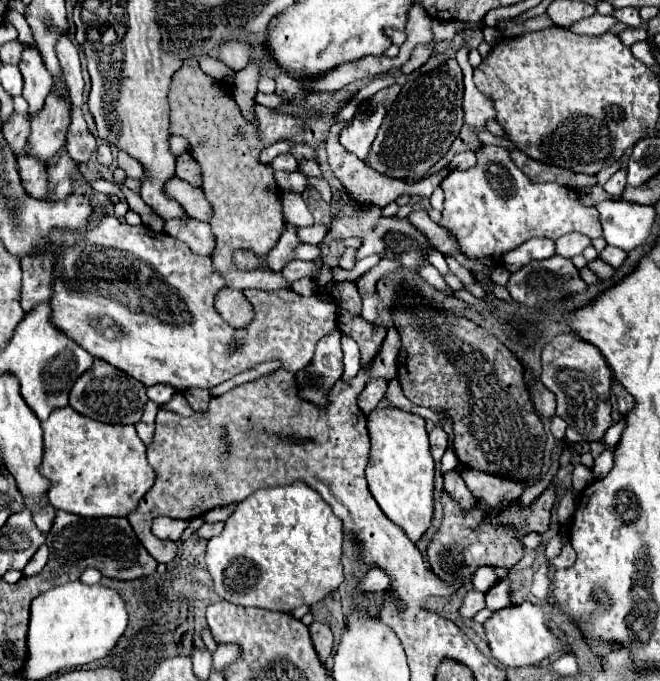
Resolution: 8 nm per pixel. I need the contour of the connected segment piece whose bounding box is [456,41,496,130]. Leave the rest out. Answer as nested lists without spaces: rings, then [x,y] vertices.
[[[464,41],[464,45],[456,54],[456,60],[464,74],[464,120],[474,130],[478,126],[484,128],[486,120],[496,118],[496,114],[494,114],[492,102],[484,94],[480,94],[472,82],[472,66],[470,66],[468,55],[469,47]]]

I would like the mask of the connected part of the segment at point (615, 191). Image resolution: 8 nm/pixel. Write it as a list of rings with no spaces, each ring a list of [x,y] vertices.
[[[620,168],[606,184],[604,184],[604,190],[612,196],[620,196],[620,192],[624,190],[626,186],[626,168]]]

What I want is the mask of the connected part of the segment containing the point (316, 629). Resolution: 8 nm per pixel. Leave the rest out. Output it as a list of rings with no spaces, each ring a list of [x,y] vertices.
[[[312,622],[308,626],[308,630],[310,630],[310,638],[312,638],[312,644],[314,644],[314,650],[316,650],[318,658],[320,658],[320,662],[326,662],[326,658],[332,652],[332,644],[334,644],[330,628],[326,624],[322,624],[322,622]]]

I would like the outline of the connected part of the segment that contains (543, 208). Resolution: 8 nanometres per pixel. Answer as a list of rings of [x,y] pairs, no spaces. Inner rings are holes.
[[[482,146],[476,158],[476,168],[468,172],[454,170],[442,182],[446,200],[438,224],[456,238],[466,258],[478,260],[486,256],[500,262],[506,252],[530,238],[558,240],[570,232],[580,232],[588,238],[602,236],[596,208],[582,206],[572,188],[554,182],[530,182],[502,146]]]

